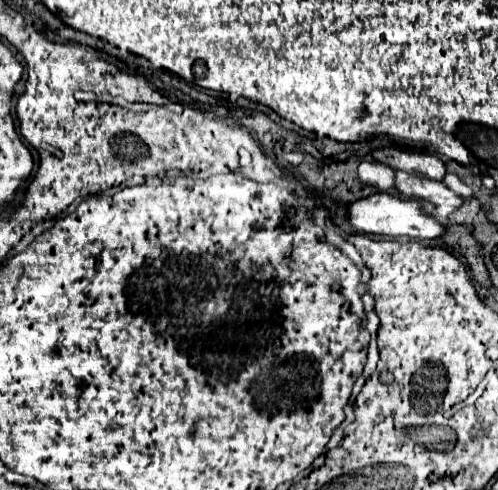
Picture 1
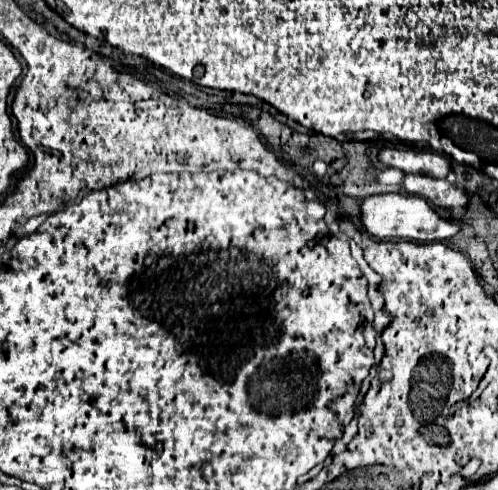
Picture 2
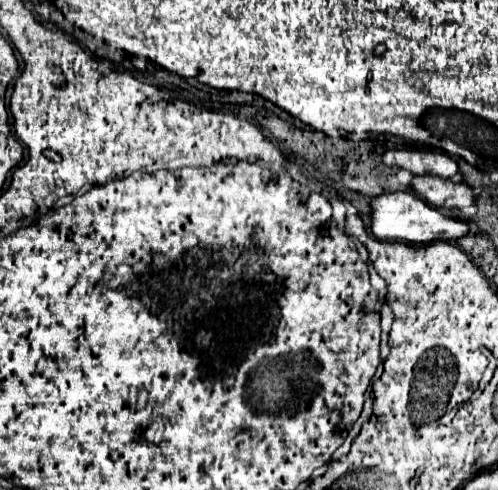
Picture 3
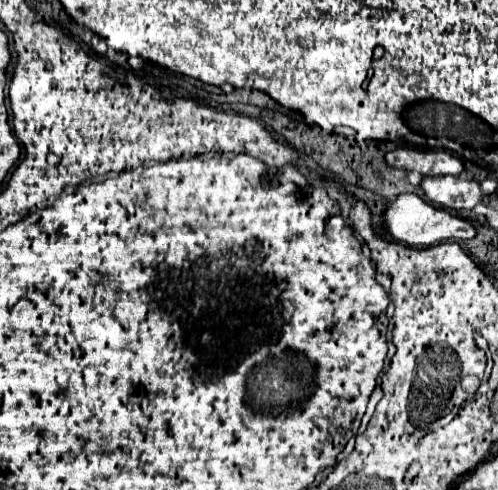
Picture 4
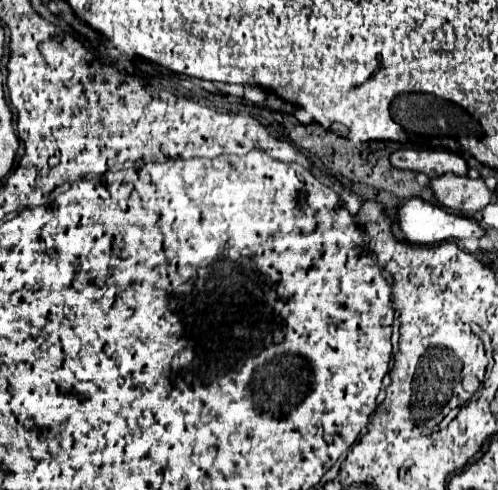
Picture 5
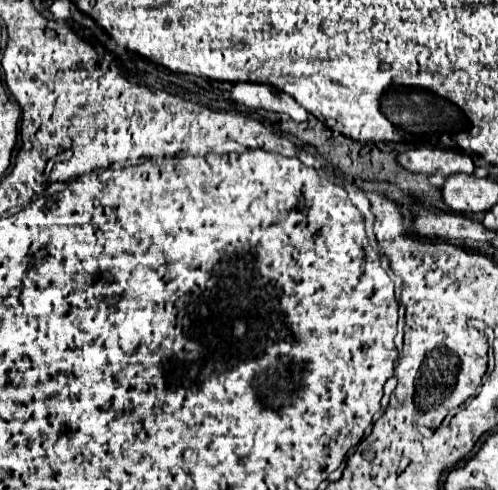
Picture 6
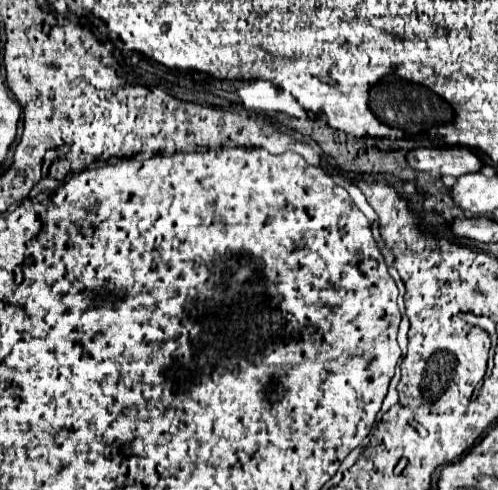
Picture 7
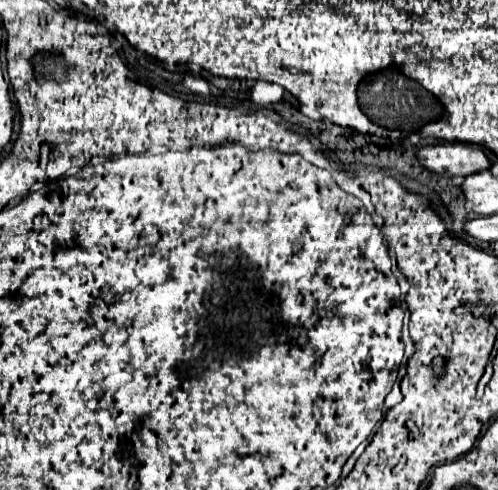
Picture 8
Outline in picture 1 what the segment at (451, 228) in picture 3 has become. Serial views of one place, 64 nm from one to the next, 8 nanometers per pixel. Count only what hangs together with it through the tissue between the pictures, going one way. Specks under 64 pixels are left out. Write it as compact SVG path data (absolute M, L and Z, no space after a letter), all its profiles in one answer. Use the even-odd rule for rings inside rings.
M376 192L368 198L350 202L346 206L346 218L354 230L360 230L364 234L374 234L374 236L388 236L388 238L408 236L408 238L418 238L418 240L434 240L444 234L444 226L436 222L434 218L426 216L420 210L420 204L416 200L408 200L396 194L388 194L388 192Z

